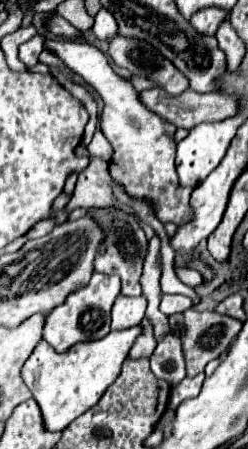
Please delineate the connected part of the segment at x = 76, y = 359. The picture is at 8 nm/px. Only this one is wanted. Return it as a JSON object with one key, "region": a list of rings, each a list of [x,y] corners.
{"region":[[[141,326],[109,332],[105,338],[97,342],[81,342],[65,354],[57,354],[45,340],[41,340],[37,350],[33,350],[31,358],[23,366],[23,380],[31,390],[35,402],[39,404],[43,428],[47,432],[65,430],[75,418],[79,418],[95,406],[95,402],[101,398],[107,386],[111,386],[119,376],[121,364],[125,362],[139,334]]]}

